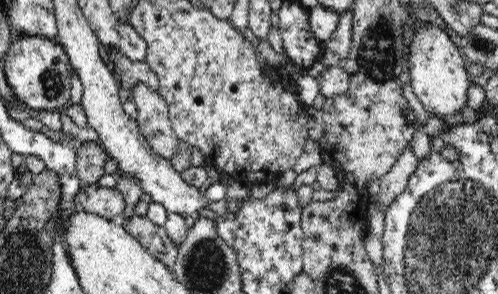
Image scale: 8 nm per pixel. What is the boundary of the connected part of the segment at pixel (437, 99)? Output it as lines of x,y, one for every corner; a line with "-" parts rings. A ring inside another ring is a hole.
417,24
407,52
407,70
421,106
433,116
459,114
467,106
467,91
472,83
467,72
468,62
446,32
432,24

